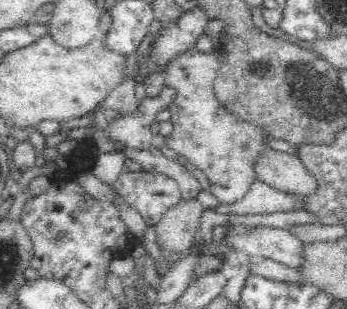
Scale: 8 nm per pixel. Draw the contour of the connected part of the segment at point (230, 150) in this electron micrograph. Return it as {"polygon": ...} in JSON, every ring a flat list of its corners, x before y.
{"polygon":[[193,47,176,56,167,63,163,73,164,84,174,89,174,98,169,105,173,129,165,137,164,143,207,175,210,192,217,197,219,203,234,204,245,197,251,183,257,180,255,163,263,151,270,149,263,143,266,133,239,119,239,116,235,116,217,99,213,87,222,65,219,49,203,53]]}

